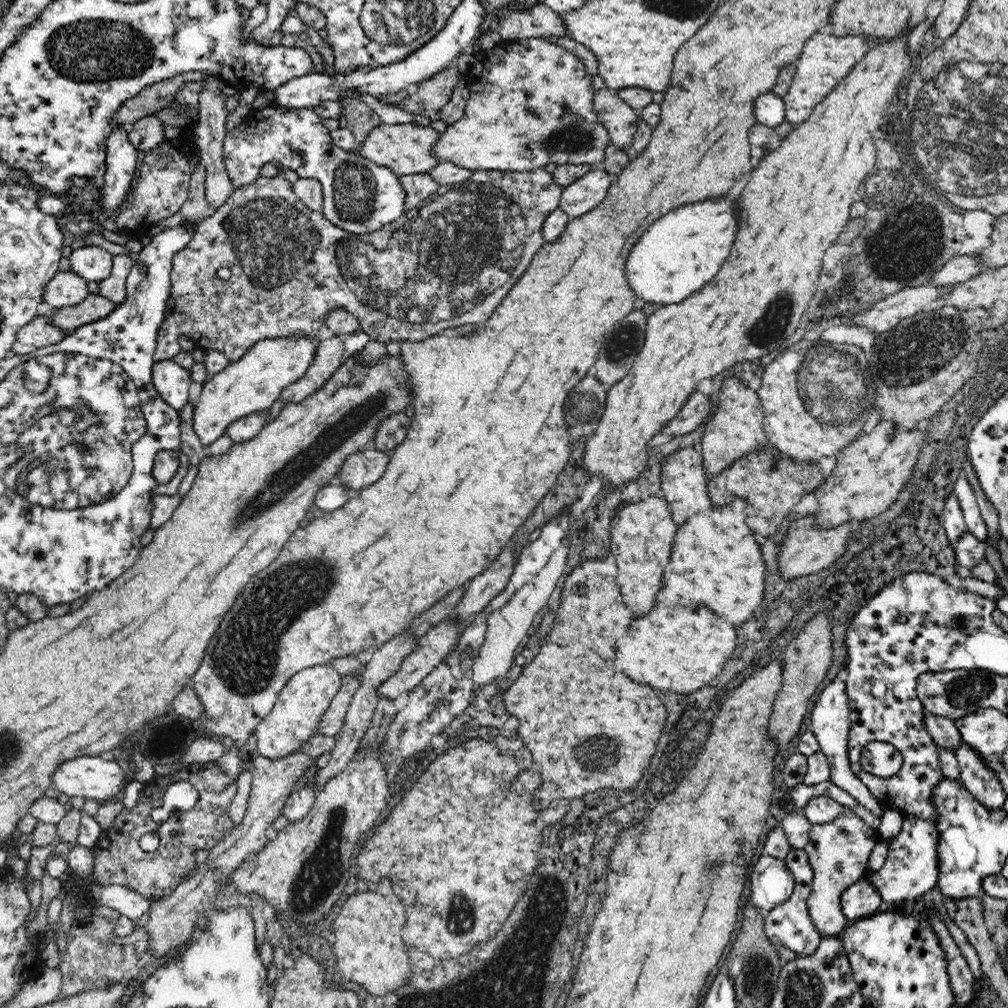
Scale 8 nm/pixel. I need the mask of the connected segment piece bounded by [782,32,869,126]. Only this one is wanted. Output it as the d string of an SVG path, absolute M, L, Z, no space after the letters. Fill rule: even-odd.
M816 32L810 36L810 40L804 43L802 56L796 62L796 73L793 77L789 92L782 98L784 109L786 109L786 118L792 126L802 123L806 120L814 108L821 104L826 96L838 86L838 84L849 76L849 73L864 59L868 52L868 35L858 36L834 36Z

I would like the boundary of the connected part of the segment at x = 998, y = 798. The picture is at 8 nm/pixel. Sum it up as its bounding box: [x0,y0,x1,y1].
[954,743,1006,808]

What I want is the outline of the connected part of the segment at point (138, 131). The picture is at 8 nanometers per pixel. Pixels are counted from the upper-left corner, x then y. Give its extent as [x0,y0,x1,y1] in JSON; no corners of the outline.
[126,115,166,152]

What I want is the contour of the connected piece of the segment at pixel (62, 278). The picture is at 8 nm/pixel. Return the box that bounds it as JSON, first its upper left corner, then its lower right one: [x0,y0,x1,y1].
[43,270,88,309]

